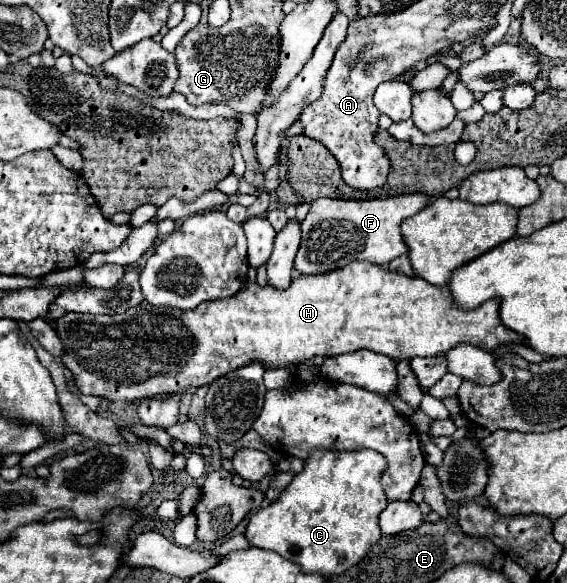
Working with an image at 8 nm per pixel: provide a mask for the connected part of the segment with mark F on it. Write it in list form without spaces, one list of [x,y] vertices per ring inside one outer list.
[[[405,193],[387,199],[317,199],[301,223],[301,247],[295,257],[295,269],[301,275],[321,275],[333,269],[341,269],[351,261],[371,261],[387,265],[395,257],[407,253],[407,245],[401,237],[401,223],[427,207],[431,197],[425,193]]]

